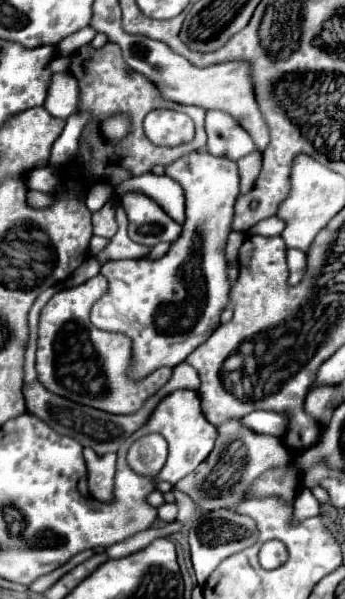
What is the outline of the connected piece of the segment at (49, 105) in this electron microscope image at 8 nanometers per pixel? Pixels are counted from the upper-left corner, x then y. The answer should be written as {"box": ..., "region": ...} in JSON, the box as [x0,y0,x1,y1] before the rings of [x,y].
{"box":[44,71,78,119],"region":[[[68,71],[56,73],[50,79],[48,97],[44,101],[44,109],[54,115],[68,119],[76,111],[78,103],[78,82]]]}

